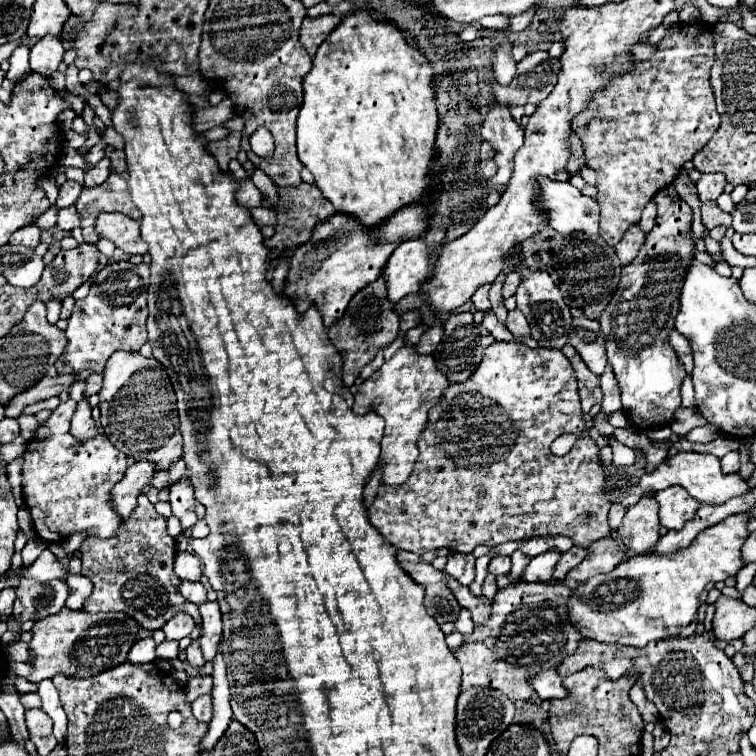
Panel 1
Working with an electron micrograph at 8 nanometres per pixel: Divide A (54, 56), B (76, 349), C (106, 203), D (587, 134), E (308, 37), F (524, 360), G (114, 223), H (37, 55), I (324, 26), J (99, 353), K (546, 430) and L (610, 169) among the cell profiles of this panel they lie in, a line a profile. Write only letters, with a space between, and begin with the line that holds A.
A H
B J
C
D L
E I
F K
G

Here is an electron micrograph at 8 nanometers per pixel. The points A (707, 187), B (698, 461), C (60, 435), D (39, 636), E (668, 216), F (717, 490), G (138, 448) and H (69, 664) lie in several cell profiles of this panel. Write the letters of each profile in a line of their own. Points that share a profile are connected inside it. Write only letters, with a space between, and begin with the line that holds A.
A
B F
C
D H
E
G

